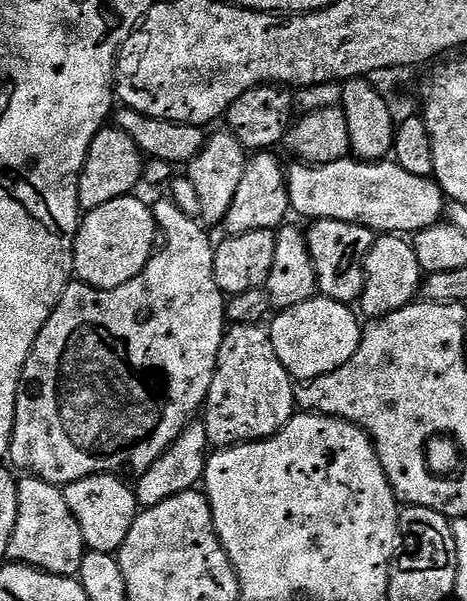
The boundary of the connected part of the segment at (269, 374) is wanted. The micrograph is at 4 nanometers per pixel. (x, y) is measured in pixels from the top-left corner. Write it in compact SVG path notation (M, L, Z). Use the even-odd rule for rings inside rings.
M233 324L224 333L224 341L218 354L214 378L210 382L208 397L204 399L202 419L206 426L208 443L213 449L232 448L236 444L249 444L265 440L286 426L297 415L296 384L292 376L278 362L274 354L274 342L268 336L268 328L260 324Z

